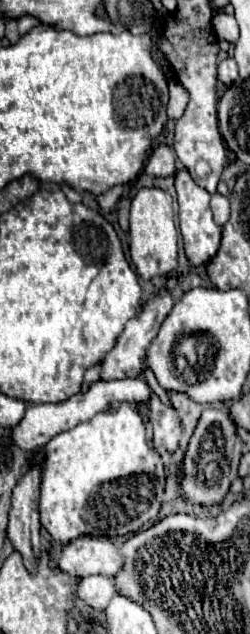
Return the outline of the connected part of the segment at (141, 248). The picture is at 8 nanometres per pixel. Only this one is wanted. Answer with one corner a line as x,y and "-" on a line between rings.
151,187
151,189
139,189
137,195
131,201
131,245
129,253
135,263
137,273
143,279
153,279
159,275
171,273
178,262
178,238
175,213
173,213
173,199
169,193

